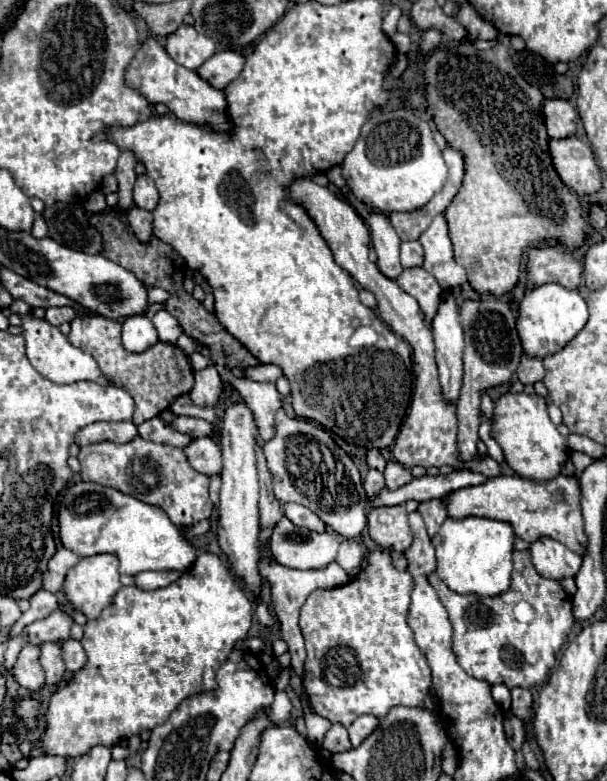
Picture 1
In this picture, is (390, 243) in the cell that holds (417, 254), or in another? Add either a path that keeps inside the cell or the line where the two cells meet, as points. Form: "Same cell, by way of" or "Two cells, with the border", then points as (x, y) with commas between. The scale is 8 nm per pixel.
Two cells, with the border (402, 241), (402, 245), (400, 246), (399, 257), (403, 269)

